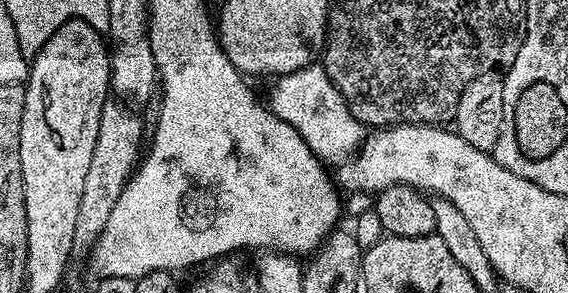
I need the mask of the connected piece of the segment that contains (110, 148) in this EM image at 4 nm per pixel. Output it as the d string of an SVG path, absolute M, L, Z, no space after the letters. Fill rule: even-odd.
M109 100L101 112L101 124L97 132L97 144L93 148L93 160L89 160L89 173L85 176L85 188L81 191L81 204L77 204L77 224L73 228L75 250L90 251L99 233L109 221L113 207L117 205L117 196L127 186L141 158L139 145L144 145L143 122L135 114L130 114L119 100Z

